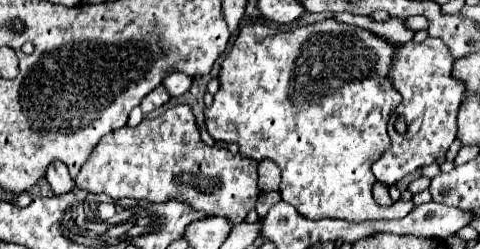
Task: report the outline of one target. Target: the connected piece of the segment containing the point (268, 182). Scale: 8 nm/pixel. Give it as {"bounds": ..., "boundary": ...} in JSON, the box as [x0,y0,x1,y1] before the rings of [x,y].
{"bounds":[259,161,281,191],"boundary":[[[261,161],[259,163],[259,187],[261,191],[279,191],[281,183],[281,171],[275,161]]]}

